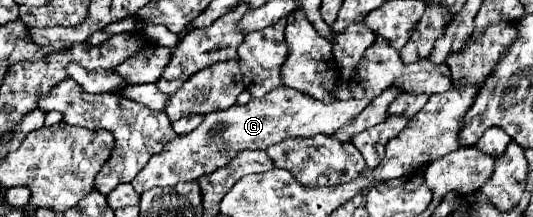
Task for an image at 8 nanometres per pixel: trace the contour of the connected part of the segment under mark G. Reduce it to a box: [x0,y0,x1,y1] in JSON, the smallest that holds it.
[132,87,368,193]

